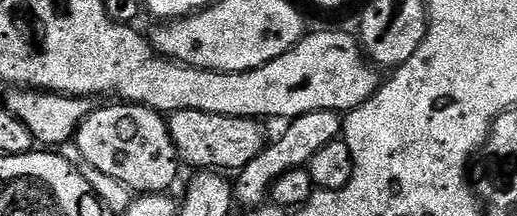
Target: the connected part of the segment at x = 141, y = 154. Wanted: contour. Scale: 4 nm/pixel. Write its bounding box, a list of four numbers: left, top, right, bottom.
[74,102,181,194]

